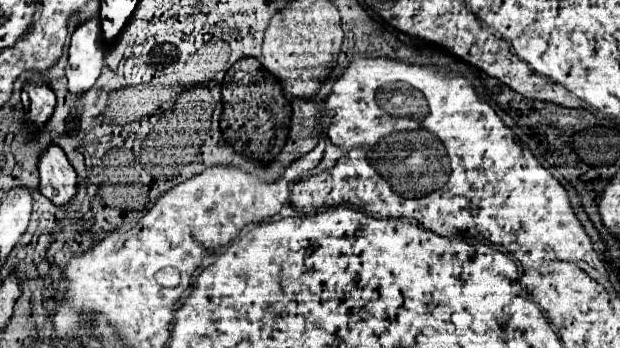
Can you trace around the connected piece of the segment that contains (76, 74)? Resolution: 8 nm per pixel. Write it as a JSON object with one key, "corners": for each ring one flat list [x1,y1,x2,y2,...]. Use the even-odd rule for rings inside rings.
{"corners":[[90,18,80,22,70,40,68,48,68,66,66,66,66,78,70,92,80,94,94,86,96,78,100,76,102,64,104,64,106,46,102,40,102,28,98,18]]}

